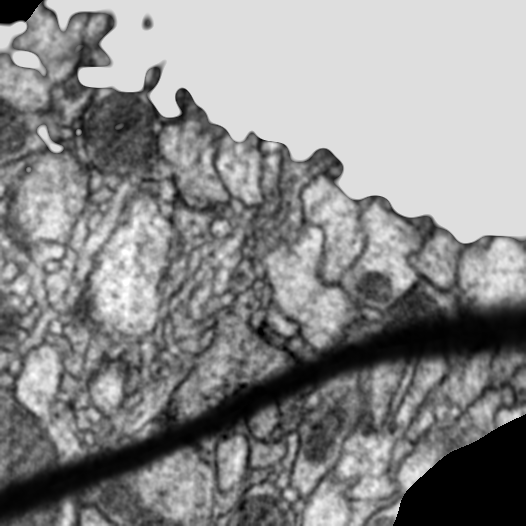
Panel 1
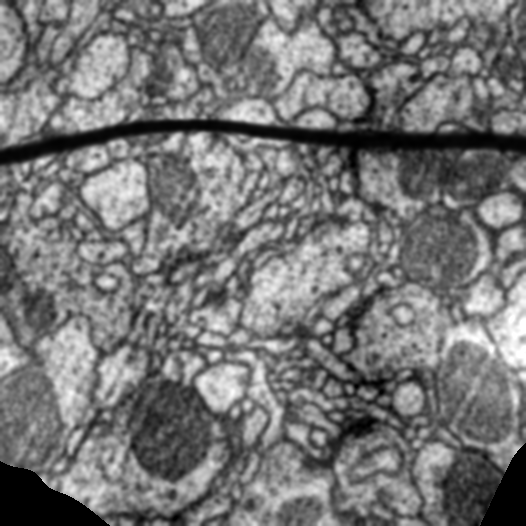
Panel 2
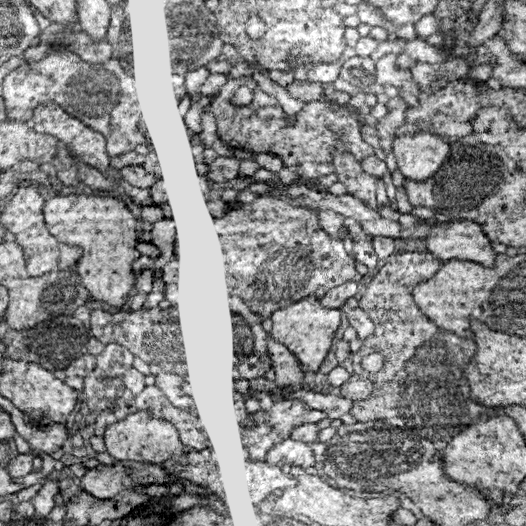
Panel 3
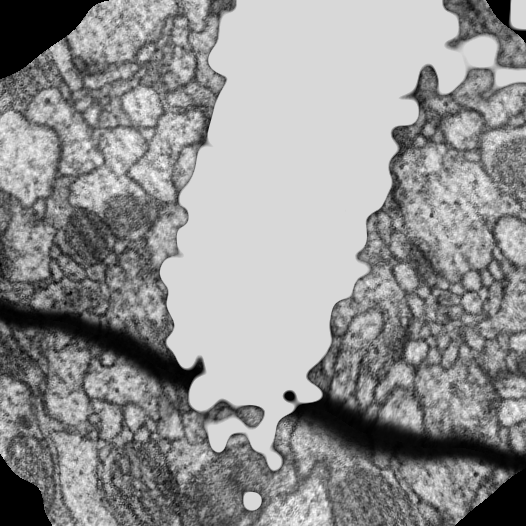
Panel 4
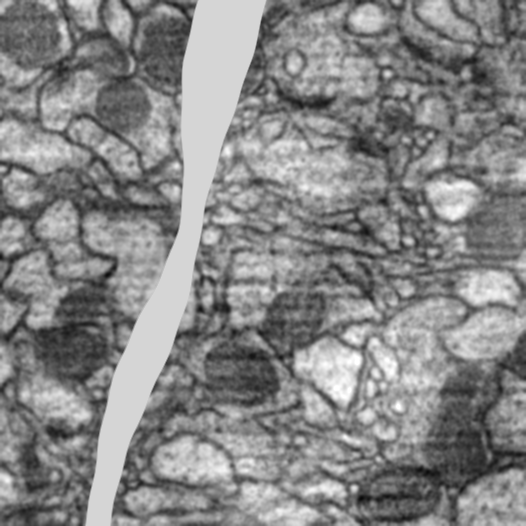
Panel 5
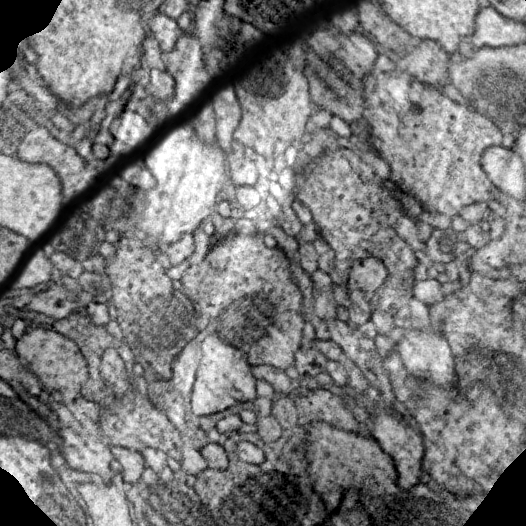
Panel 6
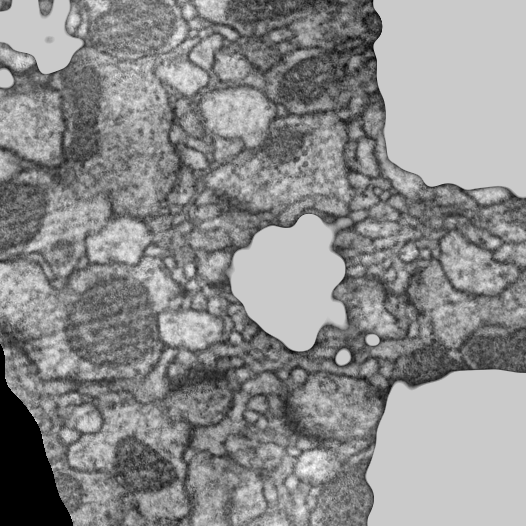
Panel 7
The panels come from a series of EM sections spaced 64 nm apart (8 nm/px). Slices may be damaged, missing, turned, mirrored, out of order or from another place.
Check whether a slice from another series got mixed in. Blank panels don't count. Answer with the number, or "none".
none

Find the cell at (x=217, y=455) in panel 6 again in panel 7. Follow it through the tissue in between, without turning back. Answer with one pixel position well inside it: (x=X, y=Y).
(x=180, y=72)

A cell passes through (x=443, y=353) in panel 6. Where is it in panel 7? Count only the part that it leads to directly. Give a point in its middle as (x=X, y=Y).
(x=194, y=330)

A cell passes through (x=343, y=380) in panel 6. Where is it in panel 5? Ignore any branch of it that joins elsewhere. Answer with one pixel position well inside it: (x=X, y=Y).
(x=405, y=289)

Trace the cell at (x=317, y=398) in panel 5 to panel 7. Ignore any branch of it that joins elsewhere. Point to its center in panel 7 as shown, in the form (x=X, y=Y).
(x=233, y=65)

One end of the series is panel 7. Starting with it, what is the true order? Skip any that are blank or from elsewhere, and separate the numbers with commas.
7, 1, 2, 5, 3, 4, 6

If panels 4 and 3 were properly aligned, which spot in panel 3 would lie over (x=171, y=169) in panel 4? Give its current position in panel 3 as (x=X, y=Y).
(x=53, y=237)

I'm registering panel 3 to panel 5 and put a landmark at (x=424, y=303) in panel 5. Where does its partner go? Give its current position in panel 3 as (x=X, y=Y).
(x=399, y=261)

